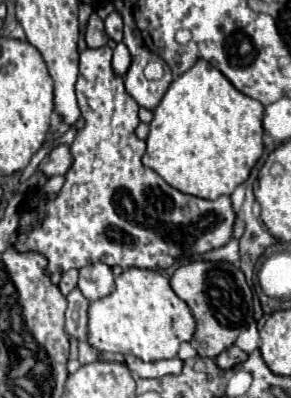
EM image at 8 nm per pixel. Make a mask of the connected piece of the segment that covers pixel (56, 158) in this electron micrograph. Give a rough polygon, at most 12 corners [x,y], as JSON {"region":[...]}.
{"region":[[56,146],[40,164],[44,176],[66,174],[70,146]]}

